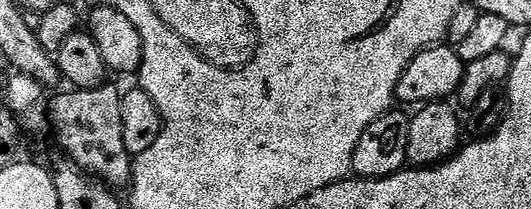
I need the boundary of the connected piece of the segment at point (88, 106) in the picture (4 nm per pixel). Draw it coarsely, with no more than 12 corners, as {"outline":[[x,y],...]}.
{"outline":[[112,83],[50,101],[63,156],[109,187],[127,186]]}

